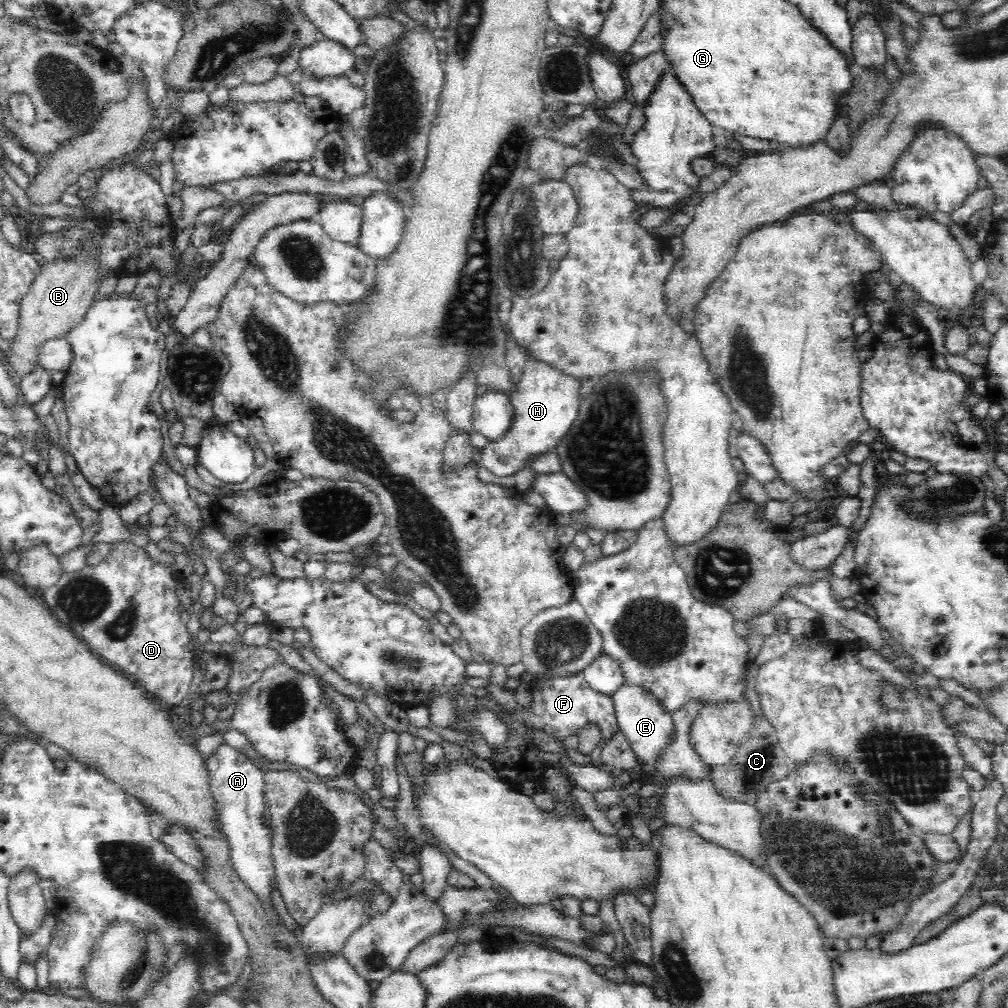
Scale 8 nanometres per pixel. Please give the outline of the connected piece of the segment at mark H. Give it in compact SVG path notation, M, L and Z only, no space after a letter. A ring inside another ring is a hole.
M529 358L517 389L509 396L512 420L508 430L504 430L498 438L488 439L481 449L480 465L496 478L504 478L532 466L535 458L544 453L554 452L555 446L562 442L577 419L581 403L578 391L577 382Z

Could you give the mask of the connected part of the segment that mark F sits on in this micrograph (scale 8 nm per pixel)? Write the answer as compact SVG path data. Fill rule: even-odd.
M582 673L573 677L537 680L532 689L533 708L520 709L520 721L528 723L530 727L538 728L560 740L577 735L584 726L590 723L600 729L604 738L608 740L621 732L613 700L609 696L592 690L586 684Z

